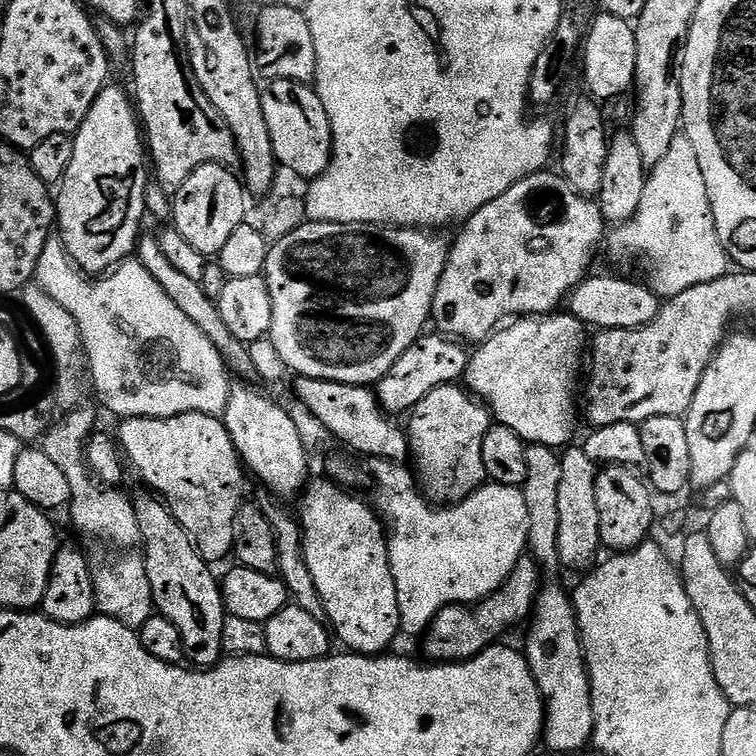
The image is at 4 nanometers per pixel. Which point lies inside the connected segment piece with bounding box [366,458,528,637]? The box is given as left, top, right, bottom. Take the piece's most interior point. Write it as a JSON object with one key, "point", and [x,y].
{"point":[440,556]}

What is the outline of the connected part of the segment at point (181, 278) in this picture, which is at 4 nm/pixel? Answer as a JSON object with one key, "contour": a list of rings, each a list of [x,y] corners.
{"contour":[[[141,235],[140,239],[136,241],[134,256],[146,270],[146,274],[153,276],[158,282],[158,286],[162,286],[162,290],[166,290],[166,295],[174,301],[178,306],[178,310],[182,310],[182,314],[186,314],[186,318],[190,318],[190,322],[194,322],[194,326],[198,326],[198,330],[202,330],[202,334],[206,334],[206,338],[210,338],[210,342],[214,342],[218,354],[222,354],[224,363],[228,365],[229,373],[255,373],[256,367],[254,362],[250,362],[248,345],[238,342],[238,338],[234,338],[234,334],[230,334],[226,322],[222,322],[222,314],[218,314],[216,302],[206,296],[200,282],[193,282],[190,277],[180,273],[170,263],[169,259],[166,258],[166,254],[162,251],[159,235]]]}

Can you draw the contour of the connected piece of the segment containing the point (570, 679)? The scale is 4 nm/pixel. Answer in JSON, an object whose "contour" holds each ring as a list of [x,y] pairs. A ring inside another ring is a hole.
{"contour":[[[558,585],[541,587],[540,597],[536,599],[534,615],[531,617],[532,629],[528,632],[526,655],[528,665],[538,682],[538,690],[544,699],[543,743],[548,743],[552,752],[580,752],[592,744],[594,730],[594,706],[592,705],[592,683],[588,677],[588,665],[584,663],[584,644],[580,640],[580,624],[576,620],[576,608],[571,595],[563,592]]]}

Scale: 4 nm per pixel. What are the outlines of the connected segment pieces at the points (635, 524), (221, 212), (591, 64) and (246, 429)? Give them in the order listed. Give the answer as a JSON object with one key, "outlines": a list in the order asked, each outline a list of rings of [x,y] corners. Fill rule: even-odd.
{"outlines":[[[[604,466],[596,473],[596,498],[598,500],[598,530],[600,531],[600,543],[612,554],[623,554],[639,548],[649,539],[652,531],[654,513],[652,513],[652,496],[654,492],[643,479],[636,477],[637,473],[630,468],[619,466]]],[[[223,164],[198,166],[198,170],[194,170],[194,174],[190,174],[190,178],[182,182],[176,195],[171,197],[171,223],[178,230],[178,234],[182,234],[182,238],[186,238],[190,246],[194,246],[194,250],[209,258],[219,257],[222,246],[226,246],[230,234],[234,234],[234,230],[238,230],[238,226],[246,220],[246,189],[241,177],[232,171],[231,167]]],[[[601,11],[600,16],[587,25],[582,41],[582,64],[584,60],[584,84],[593,92],[597,101],[616,100],[623,92],[631,93],[636,83],[638,46],[636,30],[629,21],[614,18],[614,14]]],[[[233,387],[228,393],[228,405],[223,414],[223,422],[234,446],[238,450],[241,461],[249,471],[252,470],[257,478],[265,484],[267,491],[281,501],[295,501],[303,493],[309,483],[308,476],[308,456],[309,448],[302,442],[302,434],[298,434],[298,426],[294,426],[294,418],[287,407],[275,404],[264,392],[259,392],[256,388],[236,388]]]]}

